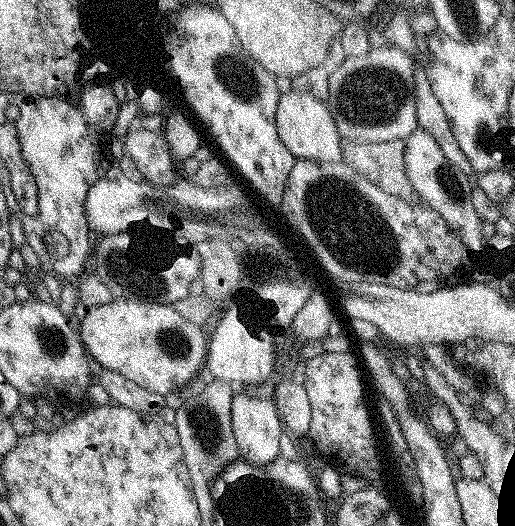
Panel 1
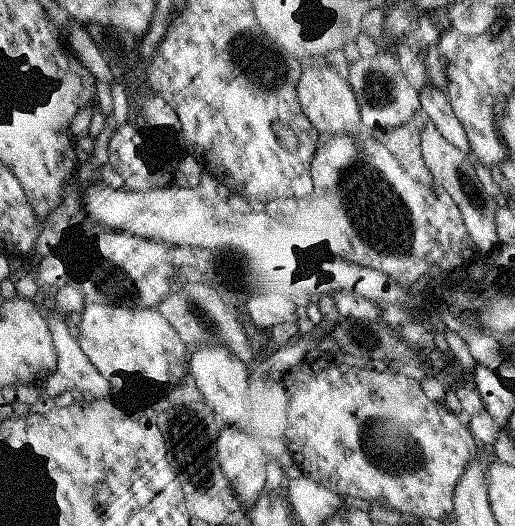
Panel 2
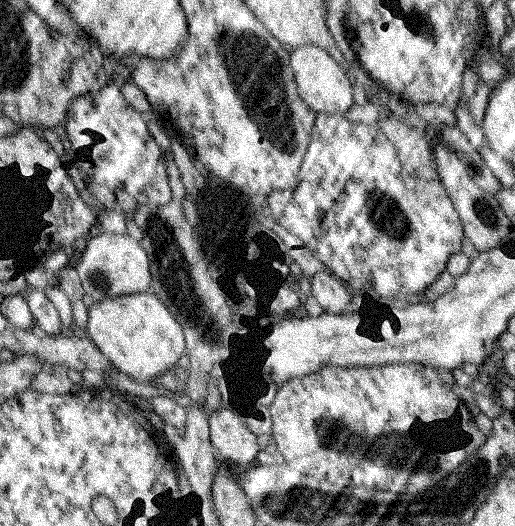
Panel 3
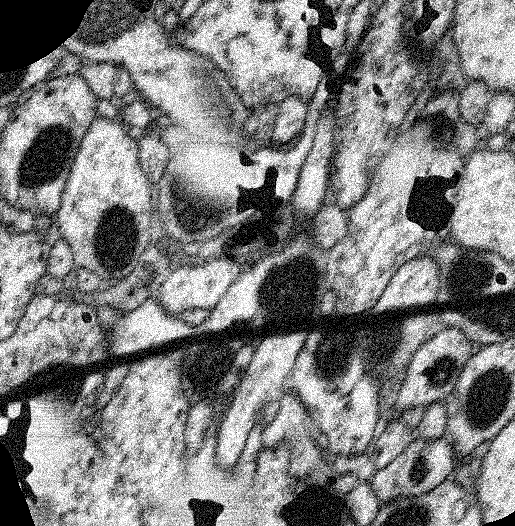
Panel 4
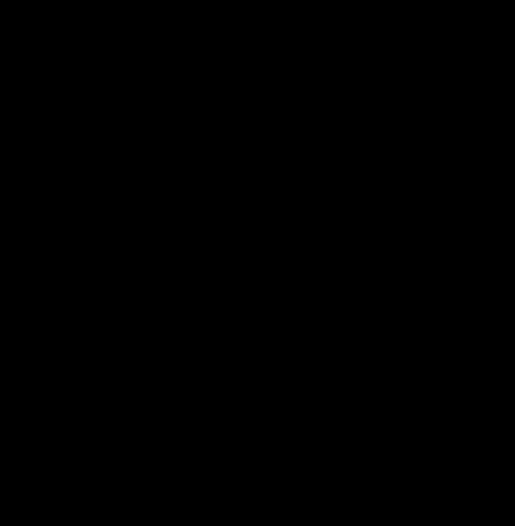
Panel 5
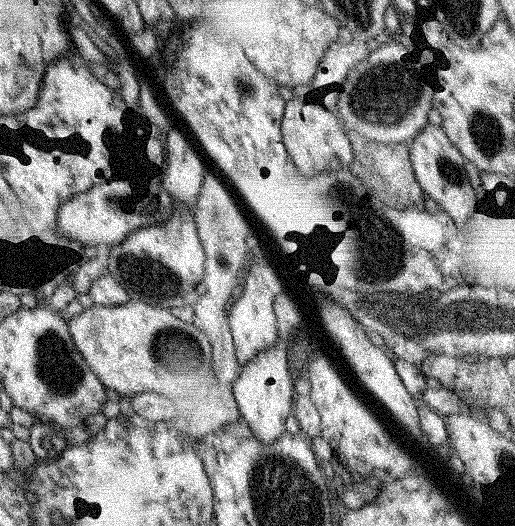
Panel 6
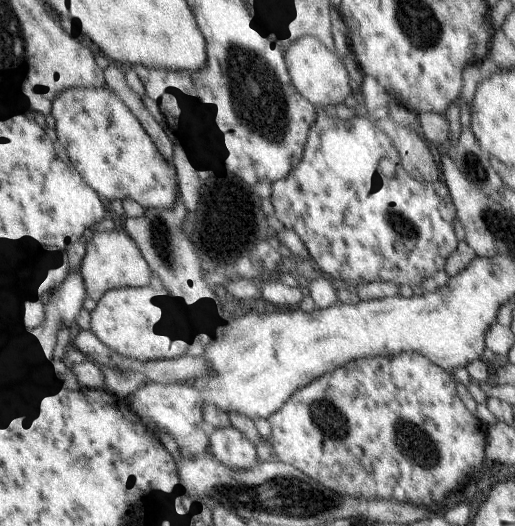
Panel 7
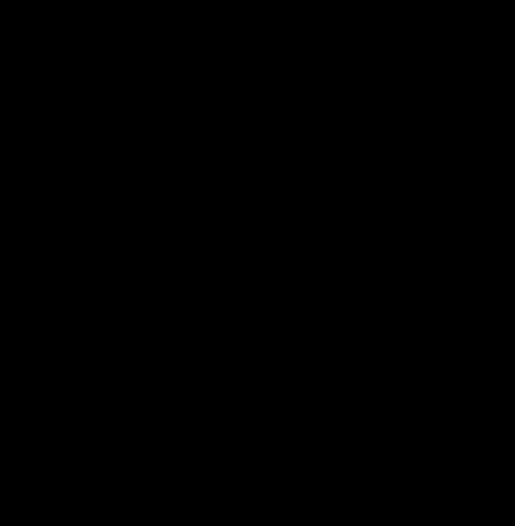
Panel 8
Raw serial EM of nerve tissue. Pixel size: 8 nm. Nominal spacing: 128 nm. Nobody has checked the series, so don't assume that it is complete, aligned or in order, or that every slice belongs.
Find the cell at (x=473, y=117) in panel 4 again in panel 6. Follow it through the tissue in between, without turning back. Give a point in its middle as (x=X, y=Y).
(x=186, y=7)

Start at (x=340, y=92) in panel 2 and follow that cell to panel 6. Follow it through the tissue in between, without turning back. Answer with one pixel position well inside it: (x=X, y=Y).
(x=312, y=138)

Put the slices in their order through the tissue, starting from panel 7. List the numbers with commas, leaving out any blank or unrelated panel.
7, 3, 2, 1, 6, 4

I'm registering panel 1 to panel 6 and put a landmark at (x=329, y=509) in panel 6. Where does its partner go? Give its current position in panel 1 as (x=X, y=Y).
(x=335, y=507)

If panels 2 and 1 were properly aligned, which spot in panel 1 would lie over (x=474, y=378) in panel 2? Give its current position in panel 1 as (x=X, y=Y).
(x=453, y=390)

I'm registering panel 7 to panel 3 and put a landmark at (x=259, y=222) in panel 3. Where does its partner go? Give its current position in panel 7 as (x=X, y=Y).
(x=259, y=222)

